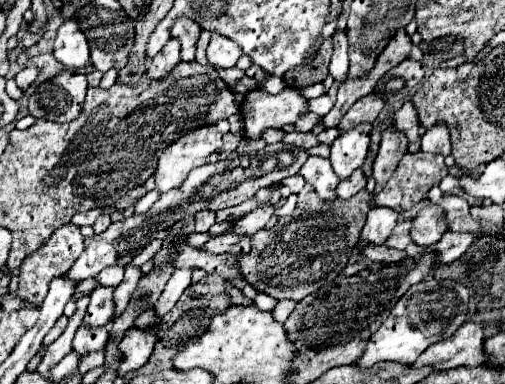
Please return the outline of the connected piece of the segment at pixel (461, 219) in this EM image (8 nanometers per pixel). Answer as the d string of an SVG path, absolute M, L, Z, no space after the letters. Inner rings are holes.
M438 186L430 188L426 198L432 204L438 204L446 210L446 222L450 226L450 230L454 232L470 232L474 236L482 236L482 226L470 218L468 214L468 202L462 200L460 196L444 196Z

